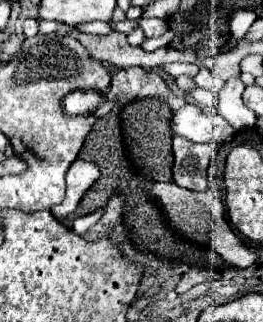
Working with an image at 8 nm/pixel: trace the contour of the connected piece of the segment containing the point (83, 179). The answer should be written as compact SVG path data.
M75 160L67 172L67 192L61 204L51 206L51 214L55 218L65 218L69 214L73 214L73 210L77 208L77 204L81 202L81 198L85 196L85 192L101 178L101 170L87 160Z

